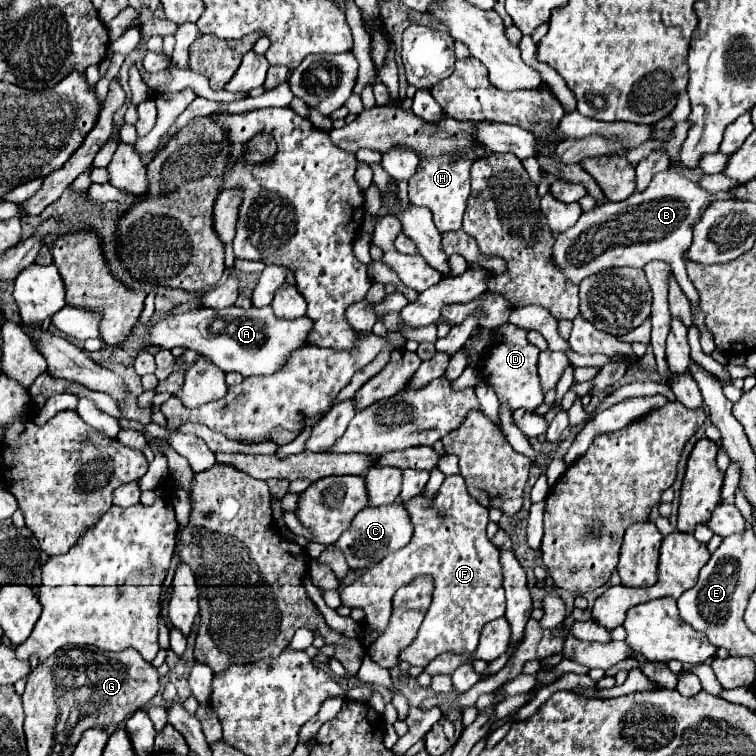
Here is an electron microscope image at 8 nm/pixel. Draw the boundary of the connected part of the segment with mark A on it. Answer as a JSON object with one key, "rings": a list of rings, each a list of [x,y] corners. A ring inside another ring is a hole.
{"rings":[[[224,308],[220,312],[216,310],[188,310],[182,314],[170,314],[156,324],[148,326],[146,346],[158,346],[160,350],[170,350],[174,346],[190,348],[202,356],[206,356],[210,362],[214,362],[224,372],[238,372],[242,376],[254,376],[254,374],[272,374],[280,368],[284,362],[284,356],[288,352],[294,352],[296,348],[304,346],[304,336],[308,336],[308,328],[312,328],[312,322],[302,316],[296,320],[284,320],[276,318],[272,308]],[[214,318],[222,318],[226,322],[226,330],[220,334],[210,332],[210,324]]]}

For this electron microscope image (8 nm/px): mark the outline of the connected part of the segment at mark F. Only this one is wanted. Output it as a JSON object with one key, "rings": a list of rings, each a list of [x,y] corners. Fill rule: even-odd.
{"rings":[[[460,474],[446,476],[432,500],[418,496],[406,506],[414,524],[412,540],[346,586],[340,596],[342,604],[360,606],[366,614],[364,624],[384,632],[396,590],[402,584],[410,584],[416,576],[428,574],[434,578],[434,598],[418,638],[400,654],[400,660],[412,666],[426,666],[444,652],[472,654],[484,624],[504,616],[506,610],[500,552],[486,536],[488,510],[468,496]]]}

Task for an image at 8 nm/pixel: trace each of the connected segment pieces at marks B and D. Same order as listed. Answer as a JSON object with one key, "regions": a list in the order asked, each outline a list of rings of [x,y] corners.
{"regions":[[[[674,170],[658,172],[644,192],[634,192],[628,200],[620,204],[604,202],[592,208],[590,212],[584,212],[572,228],[562,232],[554,244],[556,266],[568,276],[568,280],[580,284],[580,280],[584,280],[586,276],[592,276],[606,268],[618,268],[618,266],[644,268],[652,260],[668,262],[674,270],[674,276],[678,276],[678,284],[684,296],[690,300],[694,312],[694,326],[700,330],[702,350],[704,354],[712,354],[716,346],[712,334],[704,324],[704,312],[700,308],[698,292],[686,274],[682,254],[692,244],[694,224],[700,220],[704,210],[716,200],[736,200],[736,196],[730,192],[710,194],[700,184],[690,182],[688,178],[684,178]]],[[[504,324],[498,328],[498,332],[504,336],[504,340],[490,350],[490,354],[484,360],[482,374],[484,380],[494,388],[498,400],[508,402],[512,410],[528,408],[536,410],[544,402],[544,392],[540,386],[536,362],[538,362],[538,348],[526,340],[528,330],[522,330],[514,324]]]]}

